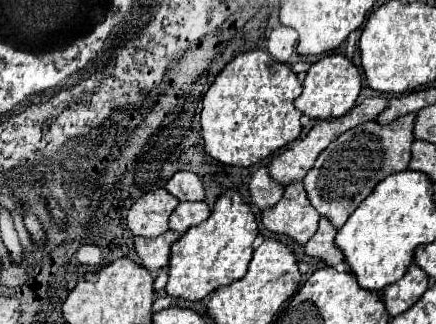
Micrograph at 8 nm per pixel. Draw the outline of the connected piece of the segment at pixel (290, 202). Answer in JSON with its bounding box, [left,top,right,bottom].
[261,183,321,245]

